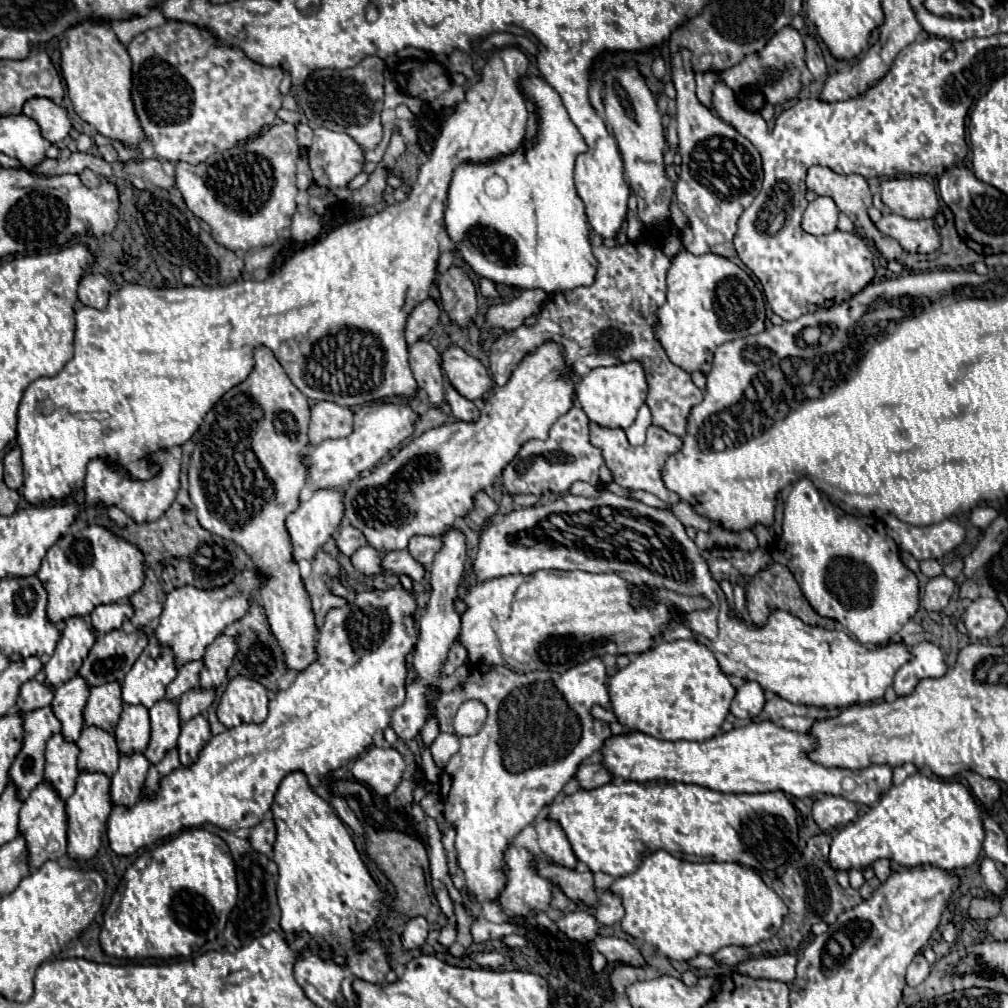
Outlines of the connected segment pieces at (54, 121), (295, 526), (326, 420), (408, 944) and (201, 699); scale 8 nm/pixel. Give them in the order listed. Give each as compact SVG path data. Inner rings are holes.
M32 98L32 102L26 102L24 104L24 116L38 120L38 126L42 128L42 136L50 144L60 144L72 128L68 114L66 114L66 108L56 106L48 98Z
M334 488L316 490L308 502L300 504L298 510L294 514L290 514L286 520L286 528L292 538L292 546L294 546L294 560L312 560L316 550L322 548L326 544L326 540L330 540L334 530L340 526L342 516L344 516L342 492L338 492Z
M316 402L312 406L308 440L310 444L320 444L330 438L344 438L352 432L354 414L350 408L338 406L334 402Z
M416 916L406 924L402 932L402 946L406 950L420 948L426 942L426 936L428 936L428 922L422 916Z
M188 690L180 700L178 700L178 716L180 722L184 724L186 720L192 720L198 714L204 714L208 706L214 702L214 690Z

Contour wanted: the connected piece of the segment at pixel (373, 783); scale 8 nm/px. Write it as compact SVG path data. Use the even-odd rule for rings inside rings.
M372 746L364 756L354 762L352 774L356 780L368 784L376 794L388 796L402 782L404 768L406 764L398 750Z

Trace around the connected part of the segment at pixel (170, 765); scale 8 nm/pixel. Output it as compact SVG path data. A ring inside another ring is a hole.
M170 750L170 752L164 756L164 760L154 766L154 770L158 772L158 780L162 780L162 776L168 776L168 774L170 774L174 768L178 768L178 766L180 766L178 752L176 752L176 750Z

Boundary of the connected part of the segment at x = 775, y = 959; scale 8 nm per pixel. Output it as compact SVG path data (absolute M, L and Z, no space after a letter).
M790 954L782 956L760 956L760 958L748 958L740 962L734 970L742 972L746 976L754 978L768 978L768 980L780 980L780 982L792 982L796 972L796 958Z

